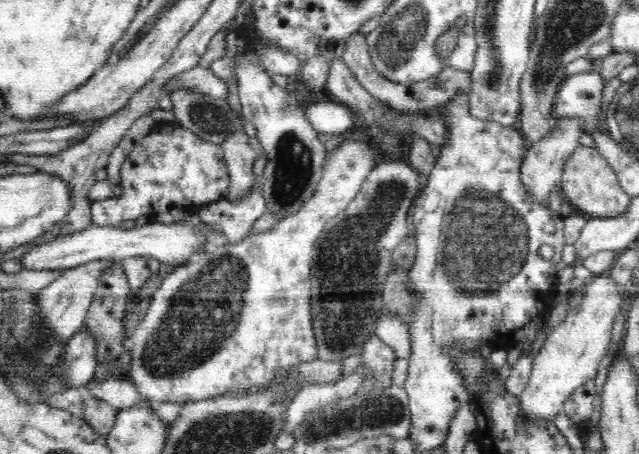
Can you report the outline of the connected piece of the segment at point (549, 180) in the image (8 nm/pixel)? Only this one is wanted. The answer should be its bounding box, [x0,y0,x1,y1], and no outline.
[519,119,584,207]

